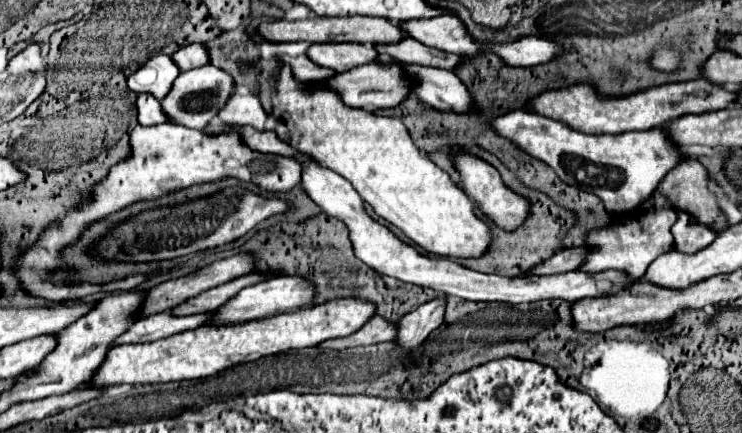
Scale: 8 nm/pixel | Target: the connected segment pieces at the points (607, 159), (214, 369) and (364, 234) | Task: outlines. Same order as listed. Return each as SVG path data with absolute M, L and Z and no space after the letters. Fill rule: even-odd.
M511 110L511 114L495 118L493 126L501 136L515 140L519 148L531 152L531 156L551 164L563 182L599 196L609 214L635 210L679 162L689 158L679 150L665 128L627 132L623 136L585 134L559 120L529 110Z
M333 300L315 308L301 308L293 314L277 314L263 320L253 320L235 326L201 326L163 340L147 344L123 344L107 352L103 364L89 380L91 388L109 388L119 384L159 384L177 380L195 380L213 376L235 364L255 362L263 356L281 354L317 346L329 338L349 336L371 320L373 304L365 300Z
M229 124L205 126L205 134L209 134L209 136L219 136L219 134L227 132L227 130L235 130L239 134L241 142L245 146L249 146L253 152L295 158L301 164L301 168L303 168L303 176L301 176L303 190L309 194L309 198L317 206L321 206L321 210L325 214L335 216L335 218L339 218L341 222L347 224L347 228L351 232L351 242L353 242L353 248L355 248L355 256L361 262L365 262L367 266L371 266L373 270L377 270L379 274L393 276L393 278L397 278L401 282L407 282L407 284L417 284L417 286L433 288L439 294L457 296L457 298L463 298L463 300L475 300L475 302L479 302L479 300L483 300L483 302L495 300L495 302L507 302L507 304L523 304L523 302L537 302L537 300L549 300L549 298L559 298L559 300L575 302L575 300L581 300L581 298L595 298L595 296L619 292L625 286L631 286L631 280L627 280L627 276L623 276L623 272L601 272L599 276L595 276L595 274L585 274L585 272L573 270L573 272L563 272L563 274L555 274L555 276L507 278L507 276L481 274L481 272L463 268L455 260L449 260L449 258L423 256L415 248L403 244L383 224L377 224L373 218L367 216L367 212L363 208L363 200L355 192L355 188L351 186L351 182L347 182L337 172L327 170L325 166L321 166L319 162L315 162L311 156L295 150L289 144L283 144L283 140L279 140L279 136L273 130L259 132L259 130L251 128L251 126L229 126Z

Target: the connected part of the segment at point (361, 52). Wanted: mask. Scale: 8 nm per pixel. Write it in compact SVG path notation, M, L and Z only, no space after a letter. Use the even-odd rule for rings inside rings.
M311 44L307 50L311 62L333 72L347 72L359 64L369 64L377 52L371 44Z

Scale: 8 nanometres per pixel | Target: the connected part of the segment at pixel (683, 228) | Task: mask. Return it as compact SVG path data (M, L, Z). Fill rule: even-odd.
M679 212L679 218L673 226L673 238L675 248L683 254L695 254L703 248L707 248L715 240L715 232L701 224L689 224L689 214Z

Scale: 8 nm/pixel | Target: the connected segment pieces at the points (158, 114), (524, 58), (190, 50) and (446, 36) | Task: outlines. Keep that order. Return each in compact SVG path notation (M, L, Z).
M137 94L137 114L139 114L139 124L141 126L155 126L167 122L167 116L163 116L163 110L159 108L159 100L147 94Z
M525 36L511 44L493 44L493 52L499 52L505 64L509 66L535 66L559 54L559 46L551 40L543 40L539 36Z
M189 44L185 48L179 48L171 56L171 60L175 62L175 66L181 72L187 72L187 70L193 70L193 68L209 64L209 54L207 54L207 50L205 50L203 44Z
M455 16L405 20L405 22L399 22L399 28L409 38L415 38L425 46L433 46L453 54L471 54L481 48L491 50L491 46L483 46L471 40L471 36L467 36L467 30L463 28L463 22L457 20Z

